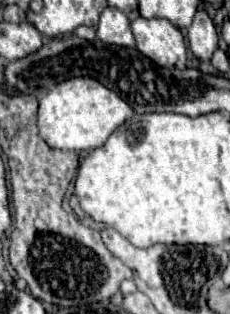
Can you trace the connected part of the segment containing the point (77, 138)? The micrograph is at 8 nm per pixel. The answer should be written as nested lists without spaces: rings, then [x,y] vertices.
[[[74,78],[56,84],[38,108],[38,130],[48,146],[58,150],[88,152],[100,148],[108,136],[132,116],[132,108],[94,78]]]

